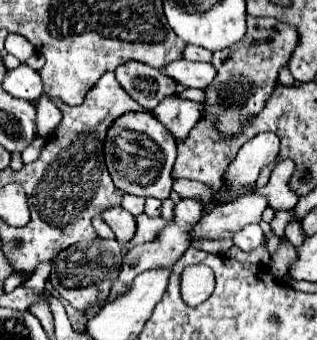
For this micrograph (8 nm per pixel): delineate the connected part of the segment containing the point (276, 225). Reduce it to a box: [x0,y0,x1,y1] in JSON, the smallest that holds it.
[271,211,293,235]

